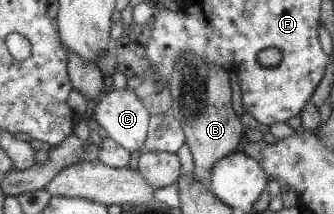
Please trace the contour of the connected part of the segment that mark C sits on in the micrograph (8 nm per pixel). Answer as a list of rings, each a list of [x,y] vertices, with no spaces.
[[[111,87],[100,98],[101,101],[95,107],[95,120],[93,125],[105,129],[109,138],[113,139],[113,141],[121,145],[123,149],[127,149],[130,153],[141,149],[145,145],[151,118],[147,107],[127,87],[120,91]]]

